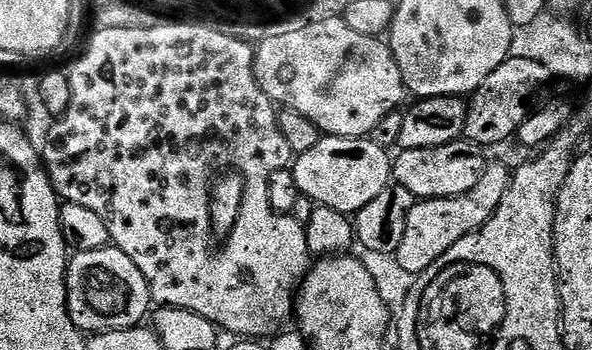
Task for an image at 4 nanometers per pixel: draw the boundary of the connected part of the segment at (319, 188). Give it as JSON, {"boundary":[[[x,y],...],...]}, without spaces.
{"boundary":[[[323,136],[316,148],[297,155],[292,169],[298,193],[308,196],[315,206],[327,206],[347,216],[357,215],[392,182],[392,158],[387,150],[365,138],[332,138]]]}

